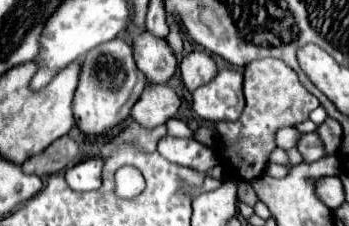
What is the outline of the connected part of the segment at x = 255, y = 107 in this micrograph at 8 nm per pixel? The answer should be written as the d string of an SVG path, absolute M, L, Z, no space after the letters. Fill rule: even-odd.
M260 58L244 68L244 98L246 106L236 122L222 120L214 122L212 126L220 138L218 152L228 172L252 182L264 174L270 154L276 150L276 132L280 128L298 126L300 122L308 120L310 112L320 106L320 102L300 84L296 72L276 58Z

